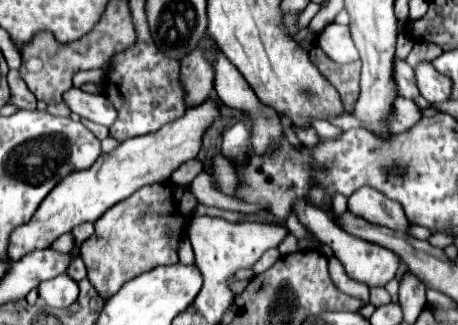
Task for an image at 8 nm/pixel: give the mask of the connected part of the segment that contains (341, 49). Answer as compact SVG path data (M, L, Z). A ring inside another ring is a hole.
M328 25L318 37L318 45L322 45L326 55L338 64L358 59L358 49L354 47L350 29L346 25Z

